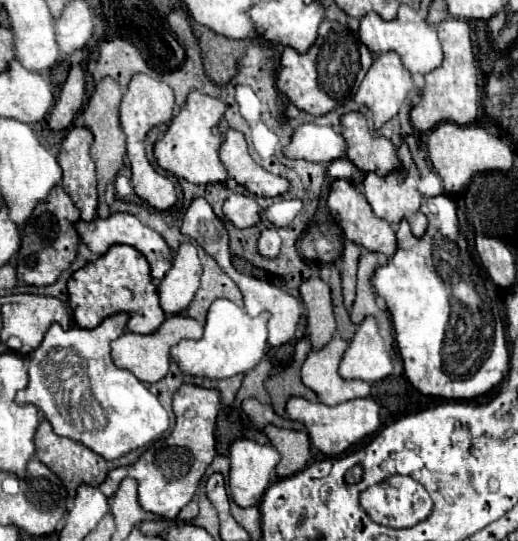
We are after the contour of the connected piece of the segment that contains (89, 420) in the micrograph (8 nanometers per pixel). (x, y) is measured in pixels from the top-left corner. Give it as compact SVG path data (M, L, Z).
M118 313L114 317L108 317L96 329L90 329L90 331L80 329L80 327L64 331L60 325L52 325L46 331L40 347L28 359L28 375L30 375L28 387L16 395L18 405L28 403L28 405L38 407L44 413L44 417L50 421L50 425L54 427L54 433L86 445L88 449L92 449L94 453L98 453L100 457L108 461L118 459L134 449L148 445L150 441L160 439L168 431L168 413L164 411L160 401L130 371L118 369L112 363L110 343L126 331L128 319L130 319L128 313Z

